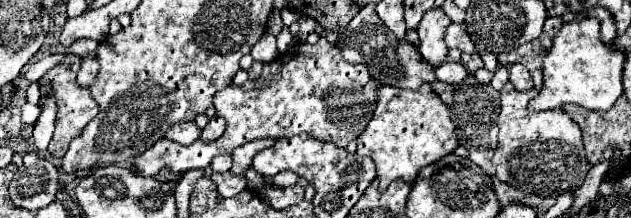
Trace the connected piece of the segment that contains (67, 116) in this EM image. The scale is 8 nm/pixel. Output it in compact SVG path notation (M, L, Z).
M71 54L67 56L61 64L53 66L41 80L39 80L39 88L51 88L51 94L55 96L55 104L57 104L57 120L55 120L55 134L53 140L49 144L49 152L55 158L63 158L63 154L67 152L67 146L71 144L73 138L77 138L85 126L95 118L95 114L99 112L97 102L91 98L89 90L77 84L77 72L79 72L79 56Z

